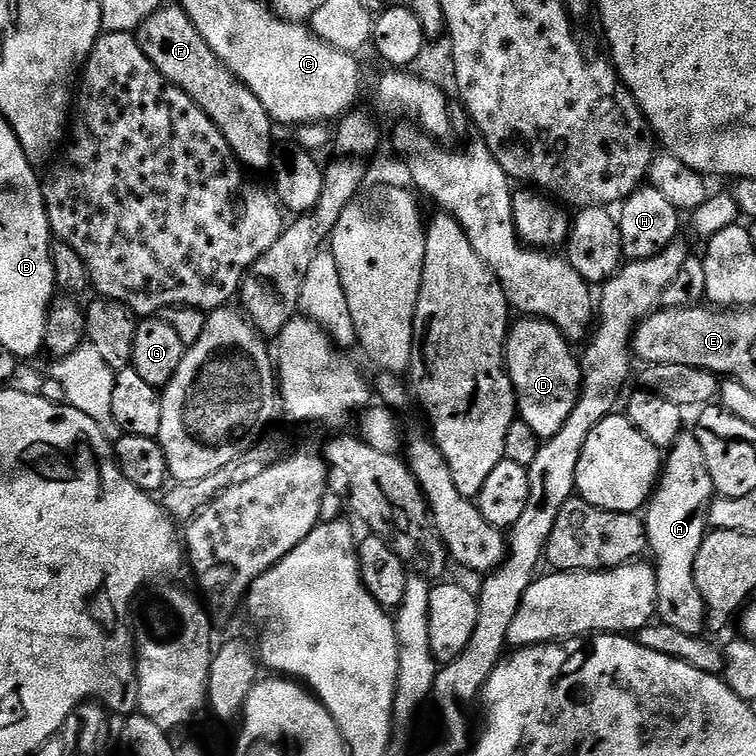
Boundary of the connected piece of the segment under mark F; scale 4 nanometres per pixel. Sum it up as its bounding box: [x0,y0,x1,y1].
[138,6,274,173]

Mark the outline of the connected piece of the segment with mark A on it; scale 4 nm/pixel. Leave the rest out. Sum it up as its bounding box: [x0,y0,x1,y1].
[642,434,713,636]

